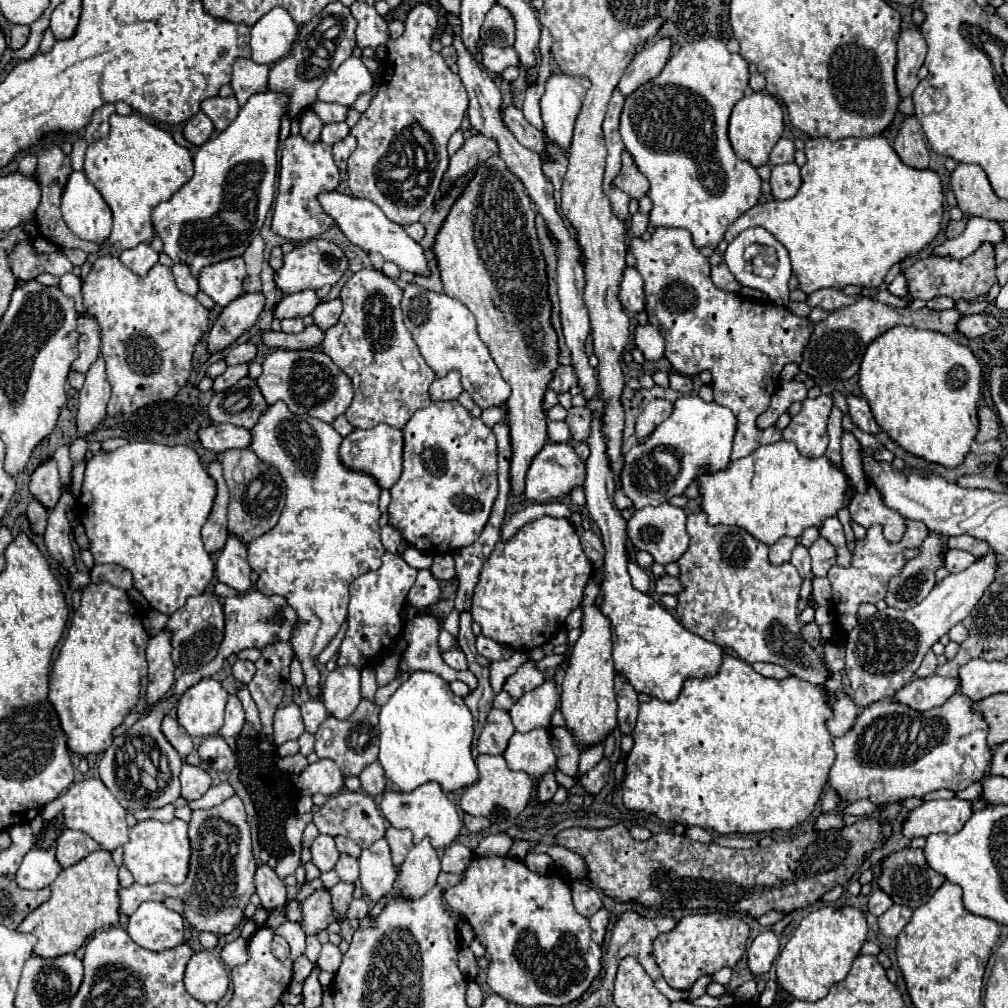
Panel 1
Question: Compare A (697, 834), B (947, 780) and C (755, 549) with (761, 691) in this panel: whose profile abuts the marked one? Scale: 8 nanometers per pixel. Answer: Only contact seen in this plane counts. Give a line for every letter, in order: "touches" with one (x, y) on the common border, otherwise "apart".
A: touches (702, 827)
B: touches (833, 761)
C: touches (807, 680)

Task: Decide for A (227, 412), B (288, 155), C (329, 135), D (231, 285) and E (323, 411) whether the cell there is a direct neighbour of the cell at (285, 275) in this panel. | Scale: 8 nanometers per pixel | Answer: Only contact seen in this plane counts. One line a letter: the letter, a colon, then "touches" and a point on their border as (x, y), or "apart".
A: apart
B: touches (310, 238)
C: apart
D: apart
E: apart

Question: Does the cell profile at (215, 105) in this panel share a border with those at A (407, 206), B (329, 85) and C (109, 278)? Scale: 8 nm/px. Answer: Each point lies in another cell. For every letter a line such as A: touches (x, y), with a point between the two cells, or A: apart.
A: apart
B: apart
C: apart

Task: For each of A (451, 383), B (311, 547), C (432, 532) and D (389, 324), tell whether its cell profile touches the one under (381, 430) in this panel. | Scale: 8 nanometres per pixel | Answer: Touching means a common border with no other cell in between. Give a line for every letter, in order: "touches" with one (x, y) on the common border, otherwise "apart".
A: apart
B: touches (356, 470)
C: touches (402, 459)
D: touches (378, 424)

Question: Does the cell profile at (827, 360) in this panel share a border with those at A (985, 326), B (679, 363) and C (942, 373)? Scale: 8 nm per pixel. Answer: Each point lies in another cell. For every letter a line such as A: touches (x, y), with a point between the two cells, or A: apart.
A: touches (956, 328)
B: touches (807, 343)
C: touches (907, 326)

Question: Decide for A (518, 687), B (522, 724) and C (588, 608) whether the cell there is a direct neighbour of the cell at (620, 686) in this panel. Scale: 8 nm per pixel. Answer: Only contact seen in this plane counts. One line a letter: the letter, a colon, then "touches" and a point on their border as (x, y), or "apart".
A: apart
B: apart
C: touches (615, 699)

